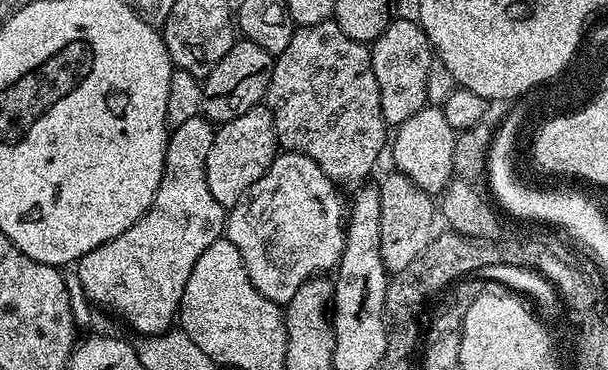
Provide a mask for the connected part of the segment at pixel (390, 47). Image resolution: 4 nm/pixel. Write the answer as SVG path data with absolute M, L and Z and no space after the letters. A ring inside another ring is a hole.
M395 17L380 32L380 36L372 43L370 52L372 56L372 72L376 72L376 84L380 88L380 108L384 120L391 127L398 127L408 116L416 116L428 104L426 93L428 92L428 68L432 61L432 47L424 28L413 17Z

